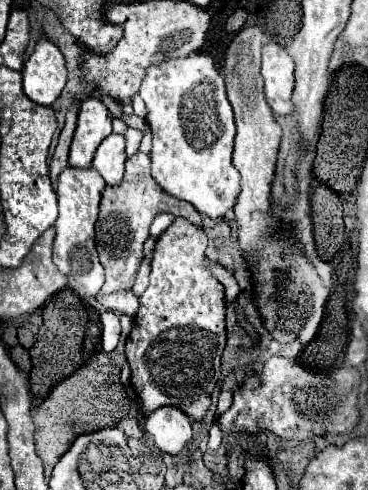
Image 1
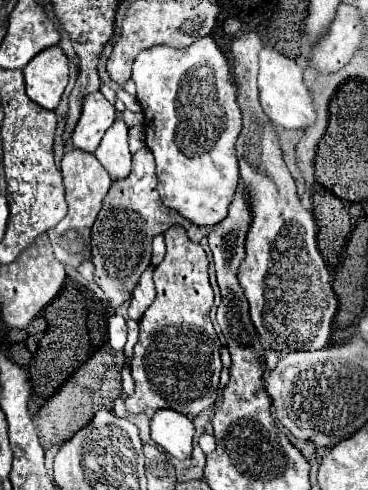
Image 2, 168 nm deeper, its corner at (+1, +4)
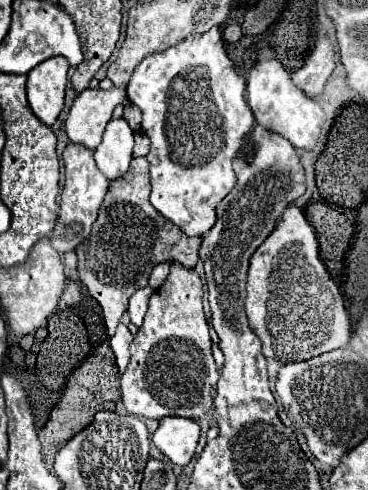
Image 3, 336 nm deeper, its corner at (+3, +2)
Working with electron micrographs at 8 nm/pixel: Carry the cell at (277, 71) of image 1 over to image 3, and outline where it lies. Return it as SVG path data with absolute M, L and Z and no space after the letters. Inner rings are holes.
M276 59L258 61L248 75L246 91L248 91L248 105L254 113L256 123L264 125L268 131L274 131L286 137L294 147L312 149L316 145L320 127L324 123L324 111L314 99L310 99L308 95L302 95L302 91L294 87L292 75L284 69L280 61Z

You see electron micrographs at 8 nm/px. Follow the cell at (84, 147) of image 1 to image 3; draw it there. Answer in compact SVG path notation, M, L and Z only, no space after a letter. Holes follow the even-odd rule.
M114 87L110 91L84 89L76 99L66 119L66 135L70 141L88 149L96 149L116 105L128 105L126 91Z

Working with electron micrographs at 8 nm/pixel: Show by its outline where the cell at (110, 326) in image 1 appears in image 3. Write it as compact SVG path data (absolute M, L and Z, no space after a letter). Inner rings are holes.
M120 323L116 333L110 337L110 347L116 355L116 365L118 365L120 373L124 373L124 369L128 365L128 345L132 343L132 339L134 339L134 335L128 331L128 327L124 323Z

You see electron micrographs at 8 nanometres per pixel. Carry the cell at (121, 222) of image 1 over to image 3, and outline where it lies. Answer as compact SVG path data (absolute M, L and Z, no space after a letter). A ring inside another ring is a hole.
M134 157L128 173L110 183L92 233L76 249L80 281L104 309L108 335L114 335L122 313L128 309L130 295L148 285L148 275L158 263L178 259L184 267L194 267L198 261L200 237L188 237L150 205L148 173L148 159Z

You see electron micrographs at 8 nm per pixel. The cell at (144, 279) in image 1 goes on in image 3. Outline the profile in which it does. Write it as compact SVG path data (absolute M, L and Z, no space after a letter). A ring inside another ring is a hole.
M144 287L140 291L136 291L132 297L130 297L130 305L128 305L128 315L130 315L130 321L140 327L142 325L142 319L144 319L144 313L148 309L148 299L150 295L154 293L152 287Z

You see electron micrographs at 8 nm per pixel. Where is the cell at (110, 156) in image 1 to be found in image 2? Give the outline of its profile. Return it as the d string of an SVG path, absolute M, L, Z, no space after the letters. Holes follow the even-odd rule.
M116 119L114 125L106 131L94 155L102 163L102 167L112 175L112 179L128 177L132 155L128 151L128 127L122 119Z

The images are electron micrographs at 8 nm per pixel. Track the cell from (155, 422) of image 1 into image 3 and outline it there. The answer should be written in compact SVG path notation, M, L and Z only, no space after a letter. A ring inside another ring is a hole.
M166 417L154 431L152 441L174 465L184 467L194 457L198 437L200 427L196 421L186 417Z

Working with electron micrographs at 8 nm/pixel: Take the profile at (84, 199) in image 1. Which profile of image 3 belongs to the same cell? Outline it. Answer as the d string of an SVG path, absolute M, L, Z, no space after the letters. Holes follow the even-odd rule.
M68 143L62 157L64 157L64 167L66 167L66 181L64 181L64 191L60 195L60 217L50 235L50 243L60 255L74 251L90 235L90 229L98 217L98 209L110 185L104 173L96 167L96 161L88 147L78 145L78 143Z

